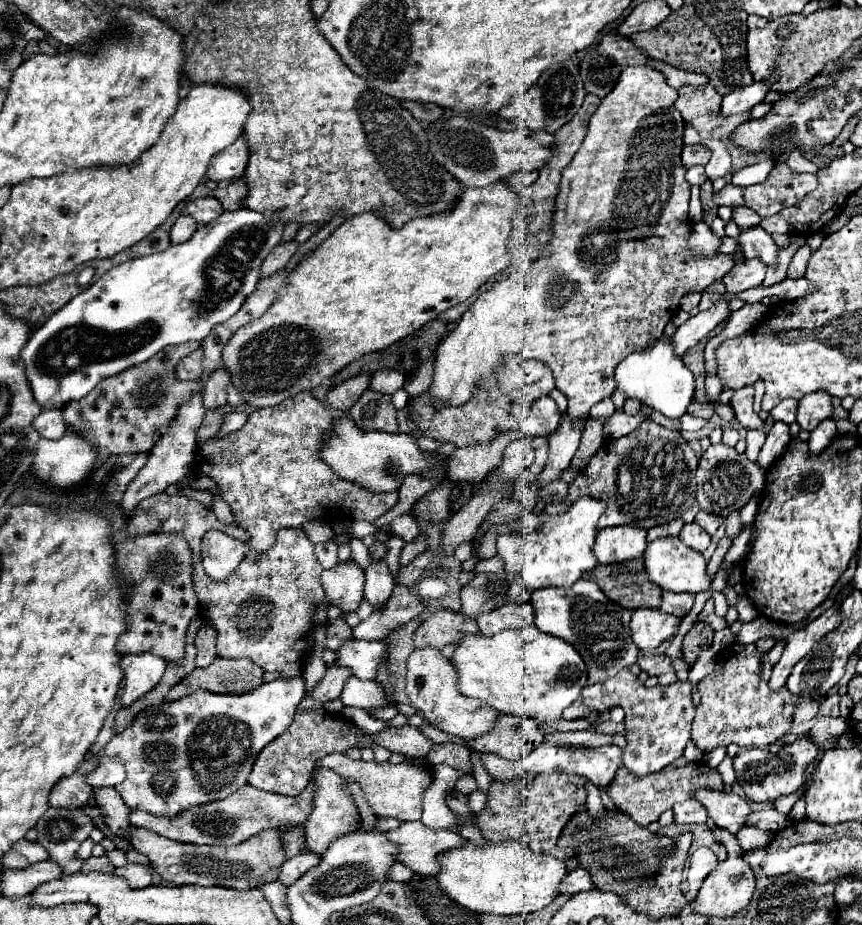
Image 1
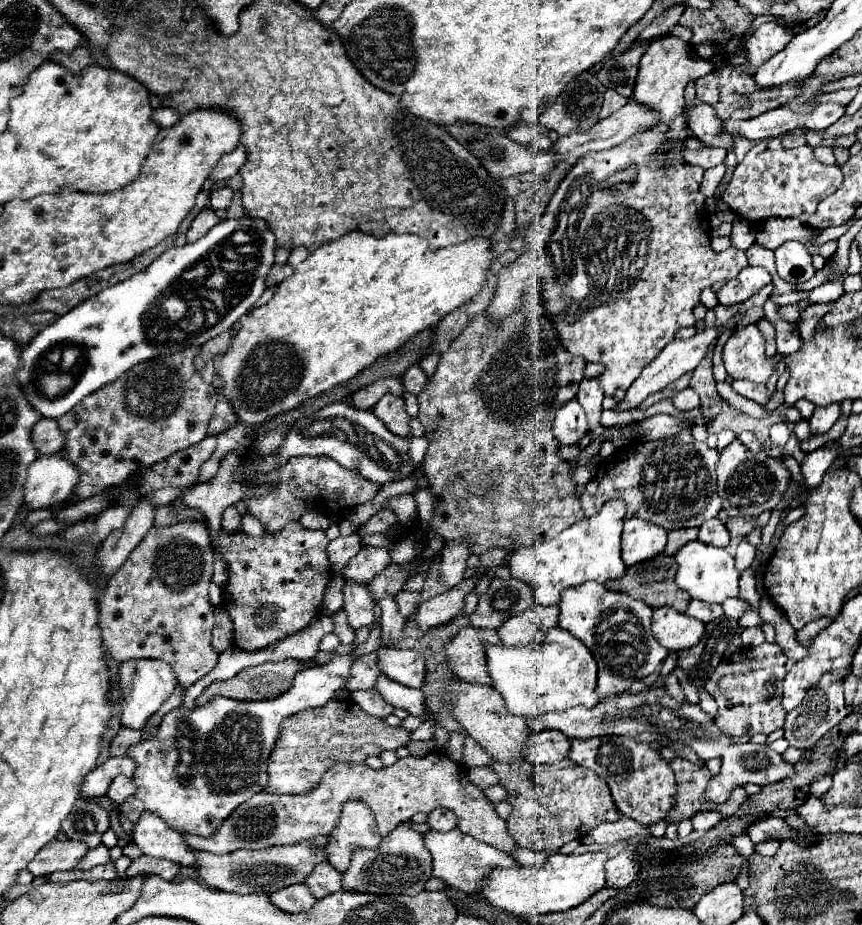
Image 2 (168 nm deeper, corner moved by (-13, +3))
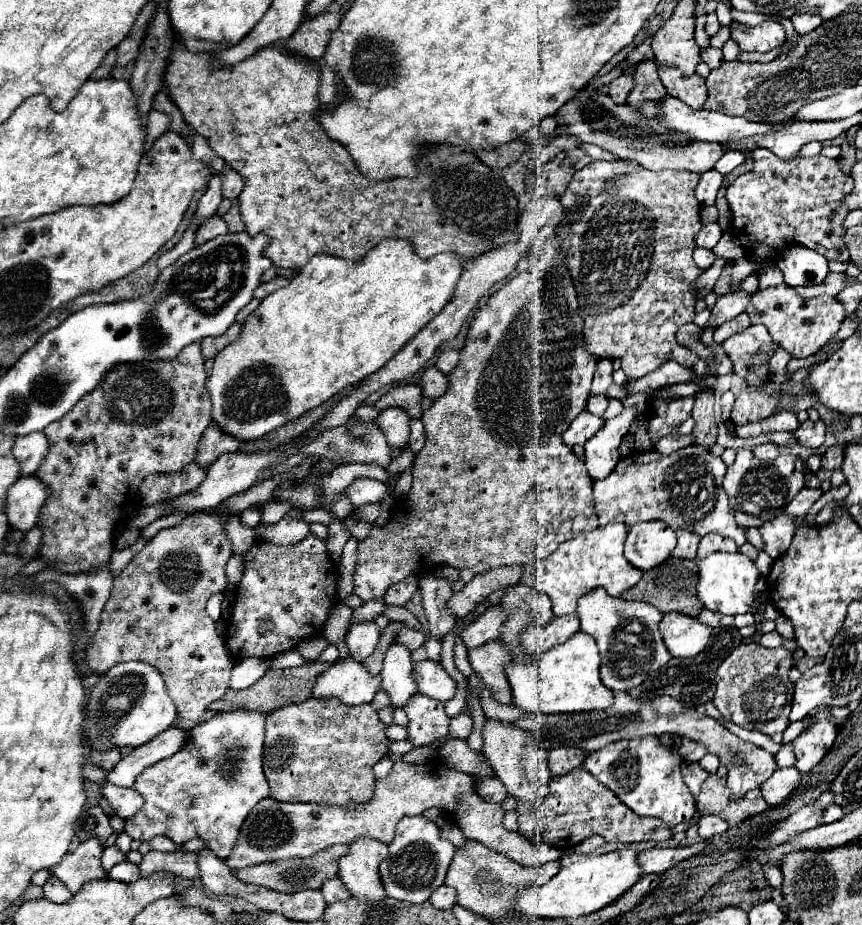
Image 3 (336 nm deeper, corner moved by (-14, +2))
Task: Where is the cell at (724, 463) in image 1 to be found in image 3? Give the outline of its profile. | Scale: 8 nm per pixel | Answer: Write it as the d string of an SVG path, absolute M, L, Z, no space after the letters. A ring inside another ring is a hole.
M742 448L736 454L736 462L728 468L724 478L724 490L730 498L736 522L744 528L760 528L764 522L780 516L792 498L804 488L804 462L794 454L782 454L776 460L760 462L752 450Z

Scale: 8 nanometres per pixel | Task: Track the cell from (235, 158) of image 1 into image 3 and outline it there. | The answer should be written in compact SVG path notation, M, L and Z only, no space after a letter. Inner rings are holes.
M214 174L214 178L208 182L208 190L198 200L198 208L194 212L194 224L196 224L196 228L202 226L208 218L216 216L216 210L218 210L218 206L222 202L222 192L220 192L222 182L220 180L222 180L220 174Z

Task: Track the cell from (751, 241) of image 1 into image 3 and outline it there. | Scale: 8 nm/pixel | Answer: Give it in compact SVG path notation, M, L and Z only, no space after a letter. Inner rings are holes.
M794 244L778 260L778 268L784 274L788 286L814 286L822 284L828 276L828 260L818 252Z

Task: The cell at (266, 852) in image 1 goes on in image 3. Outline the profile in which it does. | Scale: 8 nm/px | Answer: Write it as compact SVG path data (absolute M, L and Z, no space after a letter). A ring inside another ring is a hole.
M346 844L332 846L324 852L314 854L312 858L294 858L294 860L278 860L270 864L260 864L260 866L248 866L246 870L236 870L234 874L248 884L256 886L266 886L270 890L278 892L296 892L296 890L308 890L308 888L320 888L328 878L334 878L338 874L338 860L348 854Z

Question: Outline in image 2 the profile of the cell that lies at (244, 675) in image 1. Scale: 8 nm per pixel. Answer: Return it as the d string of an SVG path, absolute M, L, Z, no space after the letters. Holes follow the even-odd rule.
M293 659L277 661L277 663L267 661L255 667L247 667L227 681L215 681L209 687L205 687L195 703L203 705L215 695L241 699L241 701L271 699L281 695L291 685L295 673L301 669L303 669L301 661L293 661Z

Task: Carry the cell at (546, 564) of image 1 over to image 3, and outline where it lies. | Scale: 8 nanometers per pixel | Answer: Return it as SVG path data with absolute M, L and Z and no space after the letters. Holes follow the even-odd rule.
M618 516L616 522L610 522L604 528L582 532L576 538L560 544L560 548L546 560L524 566L520 582L544 592L552 600L552 610L556 616L572 614L576 610L578 598L592 592L594 588L604 588L610 596L620 596L622 592L636 586L636 582L642 578L642 570L636 570L624 558L624 538L624 516Z

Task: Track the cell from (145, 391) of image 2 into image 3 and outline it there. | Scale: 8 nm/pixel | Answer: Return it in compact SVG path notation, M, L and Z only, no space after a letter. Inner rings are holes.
M200 342L186 346L174 360L124 362L114 366L96 390L80 398L72 412L44 430L50 448L40 470L36 470L36 478L50 490L48 502L44 502L38 518L42 530L40 558L46 560L48 566L62 574L80 574L80 570L92 570L92 566L110 562L114 530L120 526L120 520L126 518L122 506L128 496L138 492L138 486L148 474L172 474L184 470L194 460L200 436L210 424L212 404L204 388L206 378Z

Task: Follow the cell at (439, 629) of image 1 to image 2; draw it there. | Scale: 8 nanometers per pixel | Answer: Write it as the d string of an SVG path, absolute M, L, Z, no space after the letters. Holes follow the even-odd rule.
M471 625L463 627L453 639L443 645L449 667L457 677L473 683L491 685L491 677L485 665L483 643L499 645L499 635L495 629L475 629Z

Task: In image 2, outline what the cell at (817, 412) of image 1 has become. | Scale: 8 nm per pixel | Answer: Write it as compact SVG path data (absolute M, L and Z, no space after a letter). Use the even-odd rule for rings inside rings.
M825 405L825 407L815 407L813 417L811 417L811 431L817 433L825 433L831 429L831 425L839 419L841 415L841 405Z

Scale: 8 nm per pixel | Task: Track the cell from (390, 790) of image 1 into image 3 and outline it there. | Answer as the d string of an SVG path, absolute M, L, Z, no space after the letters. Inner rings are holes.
M440 760L440 772L432 762L428 764L396 762L392 772L376 782L374 798L368 804L358 806L356 810L348 810L342 806L288 804L288 802L276 802L274 798L260 800L254 806L254 810L248 814L240 830L240 838L234 846L234 852L226 860L226 864L232 870L240 870L264 862L308 858L334 844L350 844L356 838L366 838L366 836L376 838L382 844L390 844L400 818L410 814L412 816L422 814L432 806L448 814L456 814L456 822L460 824L468 840L476 840L522 866L542 866L562 856L562 850L558 850L556 846L548 846L544 842L528 842L522 834L506 830L502 824L504 818L502 806L484 802L470 786L468 774L456 772Z

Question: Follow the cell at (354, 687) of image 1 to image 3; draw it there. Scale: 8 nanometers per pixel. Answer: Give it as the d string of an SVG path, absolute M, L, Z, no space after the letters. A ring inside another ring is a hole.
M416 694L412 702L406 704L404 712L410 718L406 740L412 742L412 746L434 744L450 732L450 718L444 712L444 704L438 700Z

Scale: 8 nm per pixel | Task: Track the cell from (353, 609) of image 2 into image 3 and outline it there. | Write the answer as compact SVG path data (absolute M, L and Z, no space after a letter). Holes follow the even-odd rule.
M376 622L352 624L346 634L346 646L350 650L350 656L356 662L364 662L364 658L368 658L376 650L378 638L380 638L380 630Z

